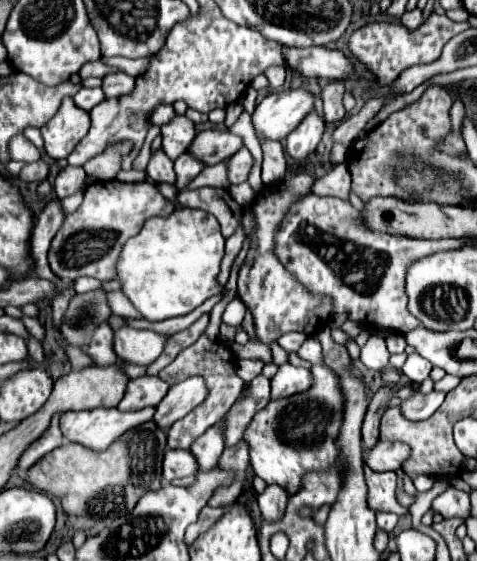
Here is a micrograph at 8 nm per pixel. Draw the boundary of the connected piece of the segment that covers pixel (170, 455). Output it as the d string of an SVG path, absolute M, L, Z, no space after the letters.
M168 450L164 458L164 478L168 482L196 474L198 466L188 450Z

